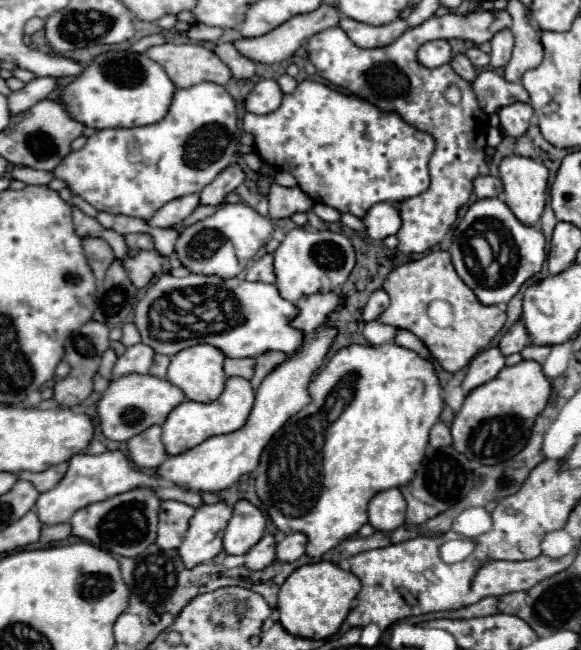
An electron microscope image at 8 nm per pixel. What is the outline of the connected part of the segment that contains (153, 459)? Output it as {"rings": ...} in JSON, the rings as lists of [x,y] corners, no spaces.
{"rings":[[[161,426],[147,428],[139,436],[131,438],[127,446],[129,446],[131,460],[141,468],[157,468],[169,458],[161,442]]]}

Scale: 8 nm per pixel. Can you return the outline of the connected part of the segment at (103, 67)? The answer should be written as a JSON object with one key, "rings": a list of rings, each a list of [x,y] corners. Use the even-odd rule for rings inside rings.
{"rings":[[[109,50],[83,64],[81,74],[63,88],[57,102],[63,104],[73,120],[87,128],[137,128],[159,122],[169,110],[173,92],[175,84],[169,80],[167,72],[145,54]]]}

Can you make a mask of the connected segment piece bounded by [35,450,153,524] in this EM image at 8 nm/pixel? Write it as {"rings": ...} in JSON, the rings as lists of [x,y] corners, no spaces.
{"rings":[[[107,450],[97,456],[75,454],[69,460],[69,468],[67,468],[67,474],[63,476],[63,480],[53,490],[39,494],[35,510],[43,524],[61,524],[61,522],[69,522],[69,516],[73,516],[73,512],[77,512],[79,508],[85,508],[87,504],[101,502],[115,494],[133,490],[137,486],[151,486],[151,484],[153,484],[153,478],[149,474],[133,468],[129,458],[121,450],[113,450],[113,452]]]}

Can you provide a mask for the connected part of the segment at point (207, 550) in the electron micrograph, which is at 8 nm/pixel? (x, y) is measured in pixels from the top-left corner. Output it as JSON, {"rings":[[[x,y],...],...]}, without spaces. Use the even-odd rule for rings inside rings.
{"rings":[[[225,502],[201,504],[189,520],[189,530],[181,542],[179,556],[187,568],[211,562],[223,550],[223,532],[233,516],[233,508]]]}

